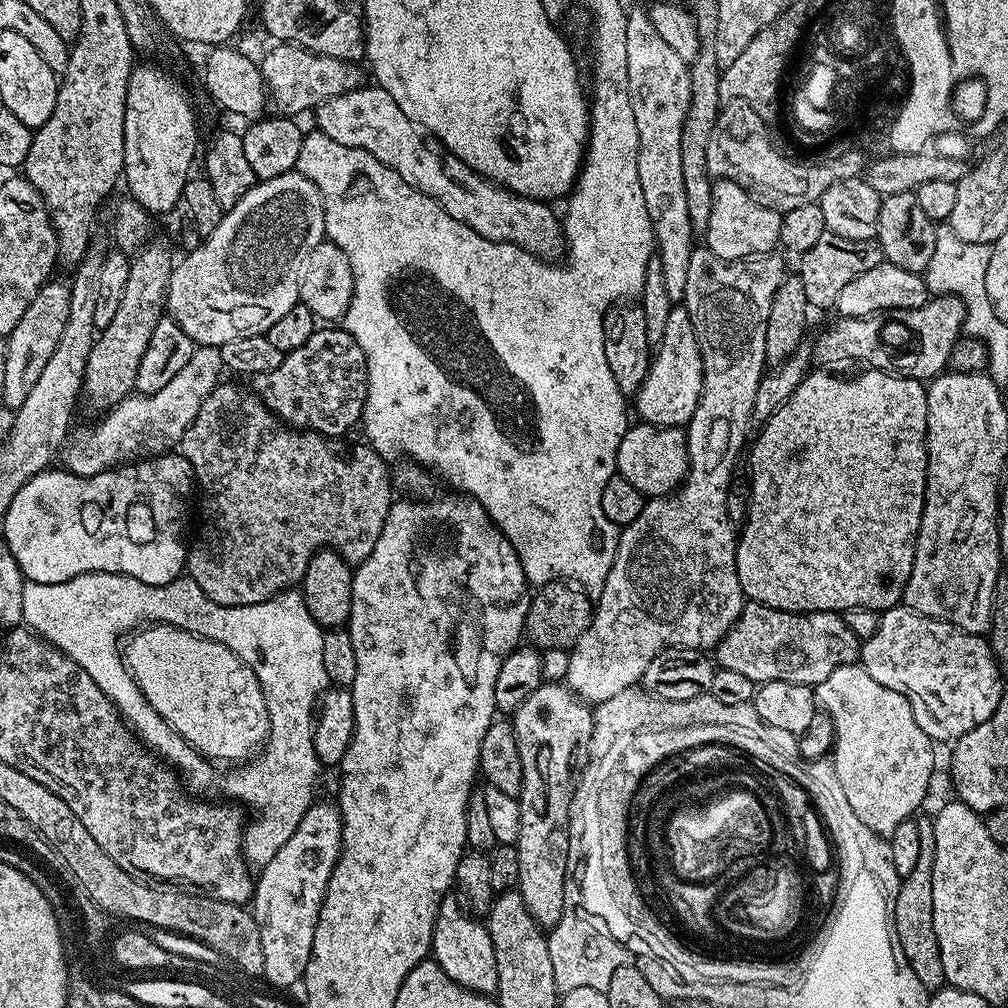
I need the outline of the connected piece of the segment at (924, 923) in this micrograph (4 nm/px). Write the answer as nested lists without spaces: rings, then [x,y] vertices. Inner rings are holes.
[[[921,815],[916,820],[918,826],[918,839],[920,843],[920,856],[918,862],[914,865],[914,870],[910,874],[903,876],[898,890],[898,898],[894,902],[894,926],[896,927],[896,943],[898,945],[899,955],[908,963],[910,970],[914,970],[918,982],[929,990],[945,987],[944,971],[942,970],[942,954],[938,950],[938,938],[934,938],[934,826],[932,825],[932,816]]]

